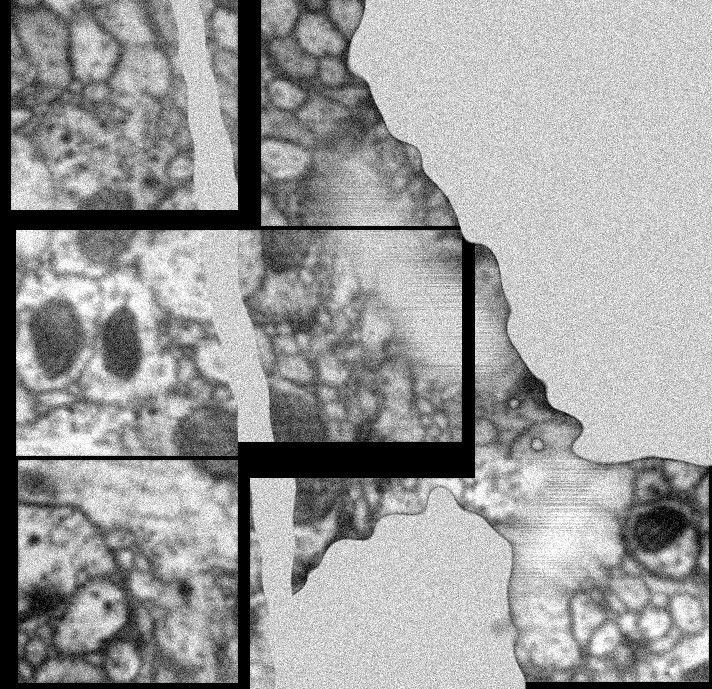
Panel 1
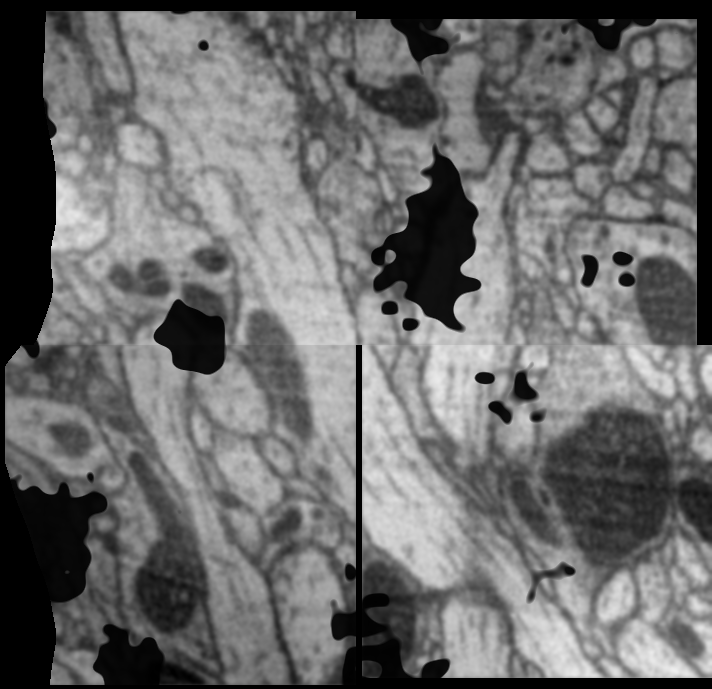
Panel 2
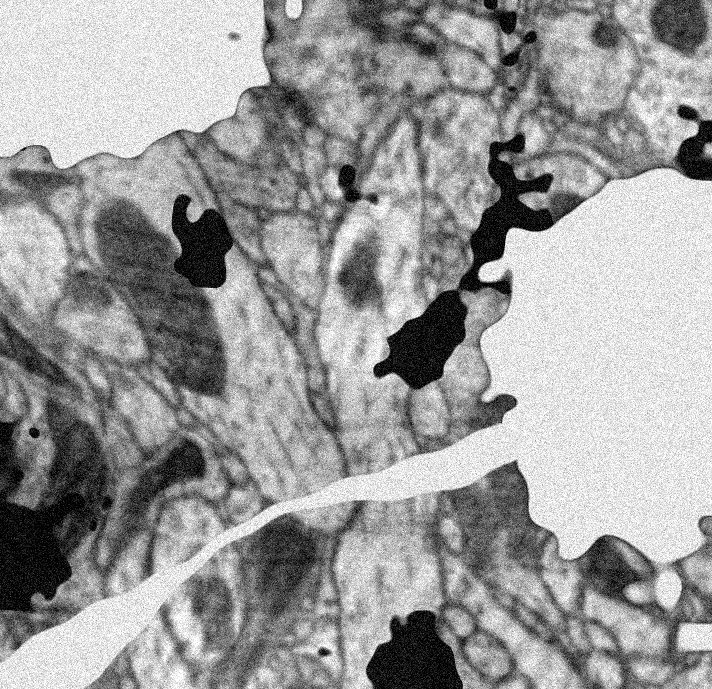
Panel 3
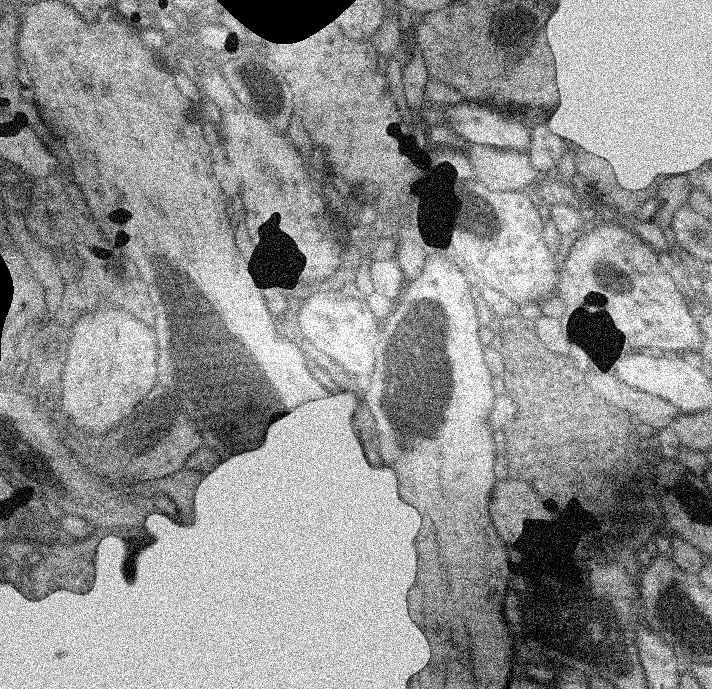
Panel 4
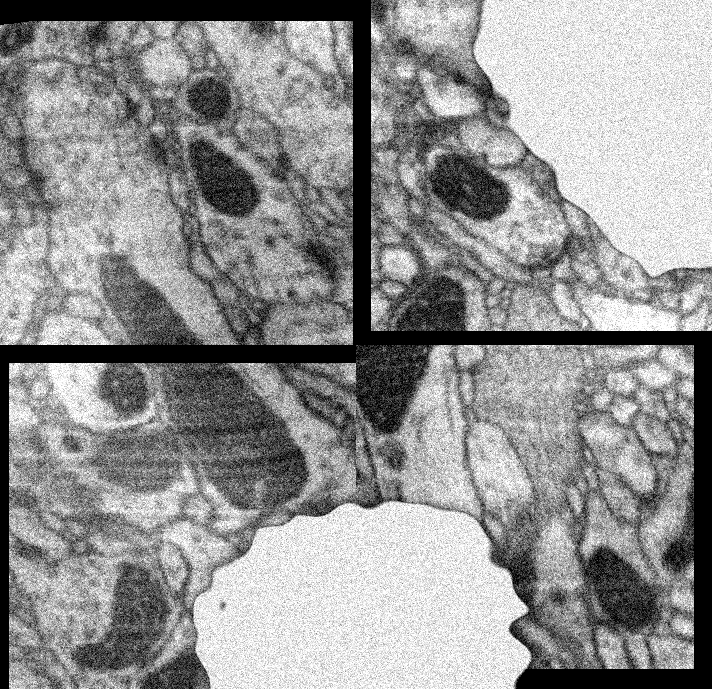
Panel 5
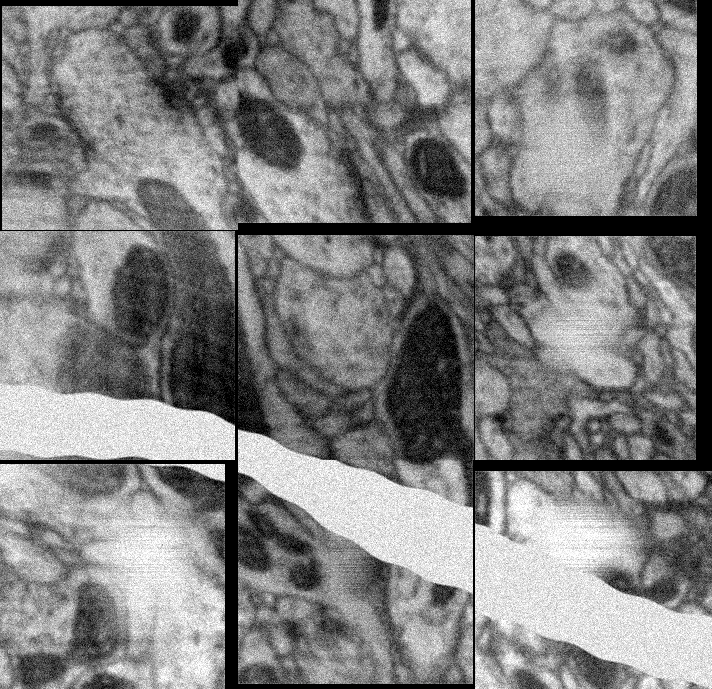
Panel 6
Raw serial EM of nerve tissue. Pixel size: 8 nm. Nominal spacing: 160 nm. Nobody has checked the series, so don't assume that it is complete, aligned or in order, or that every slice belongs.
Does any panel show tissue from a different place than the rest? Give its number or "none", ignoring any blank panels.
1

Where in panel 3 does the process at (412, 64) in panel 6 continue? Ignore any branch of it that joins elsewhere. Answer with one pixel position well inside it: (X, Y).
(483, 35)

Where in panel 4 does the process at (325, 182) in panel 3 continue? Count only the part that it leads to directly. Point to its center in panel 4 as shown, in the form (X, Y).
(389, 278)

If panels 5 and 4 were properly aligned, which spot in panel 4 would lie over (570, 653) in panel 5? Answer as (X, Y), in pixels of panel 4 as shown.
(619, 683)

